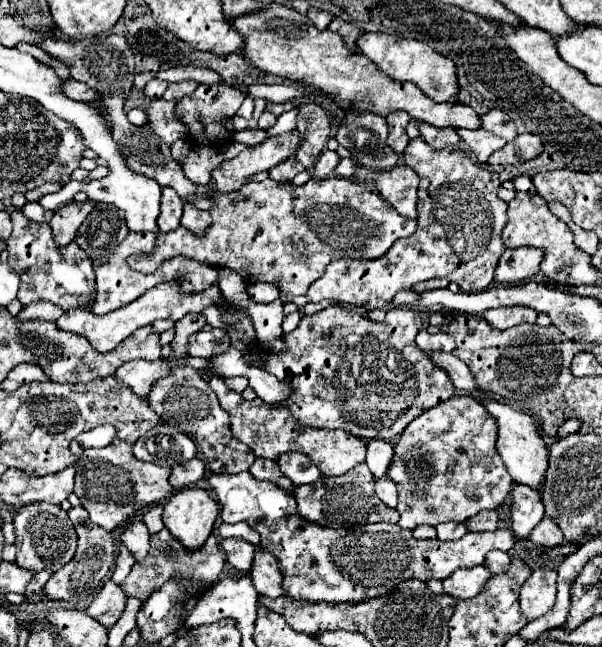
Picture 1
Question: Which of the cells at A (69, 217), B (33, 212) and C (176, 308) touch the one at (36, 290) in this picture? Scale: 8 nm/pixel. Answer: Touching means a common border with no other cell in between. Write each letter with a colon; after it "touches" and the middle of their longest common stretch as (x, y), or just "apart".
A: touches (55, 239)
B: touches (31, 220)
C: touches (76, 308)

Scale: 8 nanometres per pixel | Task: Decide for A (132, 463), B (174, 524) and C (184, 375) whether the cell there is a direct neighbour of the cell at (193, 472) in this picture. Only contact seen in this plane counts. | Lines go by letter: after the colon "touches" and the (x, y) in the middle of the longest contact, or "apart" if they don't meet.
A: touches (168, 481)
B: touches (185, 487)
C: touches (203, 461)

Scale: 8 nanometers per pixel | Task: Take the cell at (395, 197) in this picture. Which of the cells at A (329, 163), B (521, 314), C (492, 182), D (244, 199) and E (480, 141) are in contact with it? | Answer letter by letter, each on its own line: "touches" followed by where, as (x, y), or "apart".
A: apart
B: apart
C: touches (417, 187)
D: touches (391, 205)
E: apart

